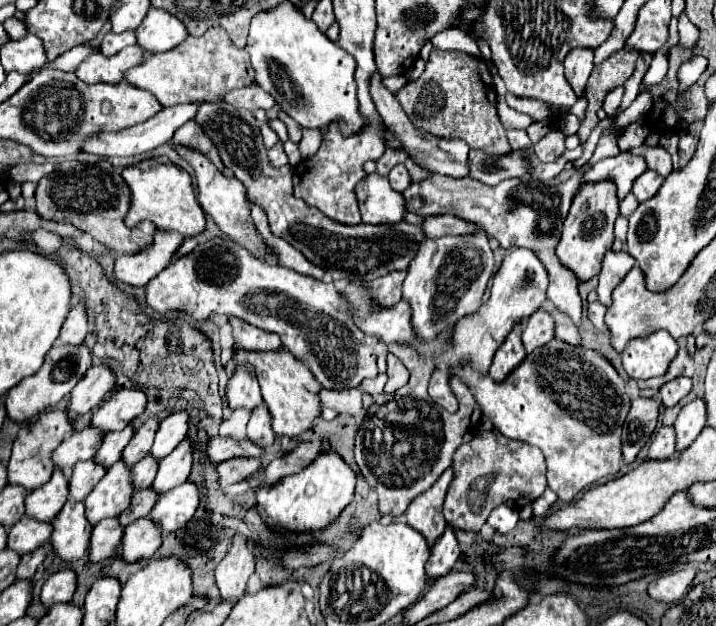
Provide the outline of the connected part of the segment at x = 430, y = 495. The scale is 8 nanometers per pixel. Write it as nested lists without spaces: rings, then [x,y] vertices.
[[[447,469],[431,489],[415,497],[415,501],[411,501],[411,505],[407,507],[407,525],[423,533],[423,537],[427,537],[427,545],[433,545],[447,527],[447,521],[443,517],[443,497],[453,479],[451,473],[453,471]]]

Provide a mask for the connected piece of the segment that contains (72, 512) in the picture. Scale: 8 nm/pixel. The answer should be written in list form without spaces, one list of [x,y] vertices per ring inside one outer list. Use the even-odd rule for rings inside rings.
[[[69,499],[53,521],[51,543],[55,553],[65,561],[81,559],[87,551],[91,529],[83,503]]]

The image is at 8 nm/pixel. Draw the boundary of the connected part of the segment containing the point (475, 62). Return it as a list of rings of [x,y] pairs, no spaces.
[[[433,47],[431,57],[429,57],[421,77],[417,81],[407,83],[397,93],[397,99],[399,99],[401,107],[405,109],[407,117],[423,131],[427,131],[435,137],[443,137],[443,139],[463,139],[471,149],[485,151],[487,155],[503,155],[503,153],[511,151],[511,147],[507,145],[503,123],[499,121],[499,115],[497,115],[497,93],[491,87],[491,83],[493,83],[493,79],[491,79],[487,65],[481,65],[481,61],[477,57],[469,57],[463,51],[441,51],[441,49]]]

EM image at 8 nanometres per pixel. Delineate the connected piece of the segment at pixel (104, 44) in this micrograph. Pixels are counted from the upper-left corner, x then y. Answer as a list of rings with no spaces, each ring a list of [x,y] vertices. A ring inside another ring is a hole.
[[[125,31],[125,33],[107,33],[99,45],[99,51],[103,55],[115,55],[119,53],[123,47],[127,45],[135,45],[135,33],[133,31]]]

